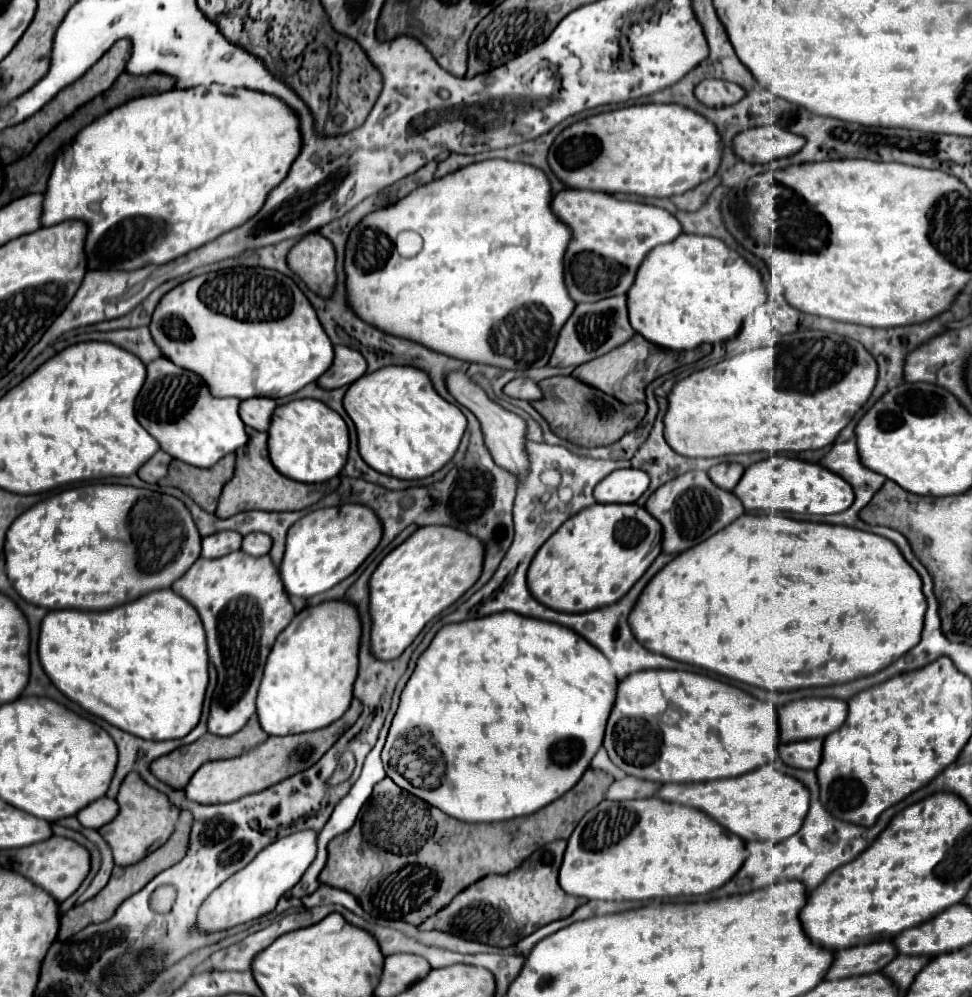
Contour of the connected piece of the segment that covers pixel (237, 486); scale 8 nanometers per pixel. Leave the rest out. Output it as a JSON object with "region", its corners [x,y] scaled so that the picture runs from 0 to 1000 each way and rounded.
{"region":[[[255,429],[255,439],[257,439],[255,445],[251,449],[243,451],[241,479],[235,483],[235,487],[230,487],[224,510],[222,510],[222,516],[226,520],[237,520],[237,518],[241,518],[245,514],[253,514],[253,512],[274,512],[274,514],[313,512],[348,489],[348,485],[350,485],[348,479],[333,483],[333,487],[331,487],[331,485],[313,485],[313,483],[305,483],[305,481],[290,477],[276,459],[276,435]]]}

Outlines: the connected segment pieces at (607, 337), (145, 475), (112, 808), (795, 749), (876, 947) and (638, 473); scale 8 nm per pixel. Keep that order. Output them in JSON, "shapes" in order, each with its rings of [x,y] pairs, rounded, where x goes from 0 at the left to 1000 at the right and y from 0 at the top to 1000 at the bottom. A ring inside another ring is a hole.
{"shapes":[[[[644,297],[621,299],[617,303],[605,303],[605,305],[593,305],[588,317],[576,331],[566,367],[597,367],[597,365],[607,363],[619,355],[626,355],[634,347],[640,347],[652,335],[654,333],[650,331],[648,321],[646,321]]],[[[160,453],[144,471],[142,471],[142,477],[152,483],[152,485],[160,485],[165,483],[171,475],[173,475],[173,467],[177,463],[177,457],[171,455],[171,453]]],[[[103,800],[99,804],[93,804],[91,808],[86,808],[86,812],[82,812],[82,816],[78,816],[80,824],[86,830],[105,830],[107,826],[111,826],[117,818],[121,816],[121,806],[119,802],[113,800]]],[[[837,740],[831,744],[802,746],[800,758],[809,768],[837,772],[846,762],[846,740]]],[[[918,945],[887,947],[858,957],[858,963],[848,979],[848,983],[864,983],[887,977],[905,975],[916,963],[922,961],[922,951]]],[[[644,469],[644,471],[634,471],[626,475],[613,489],[611,489],[611,499],[613,504],[638,504],[638,506],[650,506],[654,504],[669,487],[667,475],[663,471],[654,469]]]]}

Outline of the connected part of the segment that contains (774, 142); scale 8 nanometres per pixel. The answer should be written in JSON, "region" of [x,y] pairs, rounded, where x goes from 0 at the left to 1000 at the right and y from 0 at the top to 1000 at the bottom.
{"region":[[[780,126],[765,130],[755,140],[757,154],[772,164],[790,164],[800,158],[811,158],[827,148],[829,140],[800,126]]]}

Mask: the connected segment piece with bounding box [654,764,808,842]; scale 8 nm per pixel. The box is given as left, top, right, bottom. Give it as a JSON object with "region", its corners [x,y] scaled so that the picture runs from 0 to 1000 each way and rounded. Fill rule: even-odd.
{"region":[[[786,766],[759,780],[712,786],[683,786],[673,798],[685,804],[718,810],[767,845],[805,845],[825,830],[827,818],[831,814],[831,792],[819,780],[796,772],[794,766]]]}

